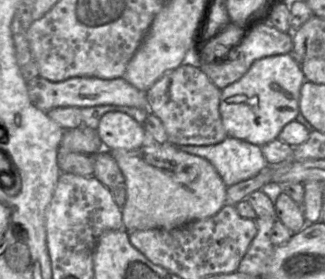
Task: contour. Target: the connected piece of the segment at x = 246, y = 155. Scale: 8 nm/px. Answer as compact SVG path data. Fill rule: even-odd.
M231 137L213 145L177 147L209 161L227 187L253 178L269 166L260 146Z

